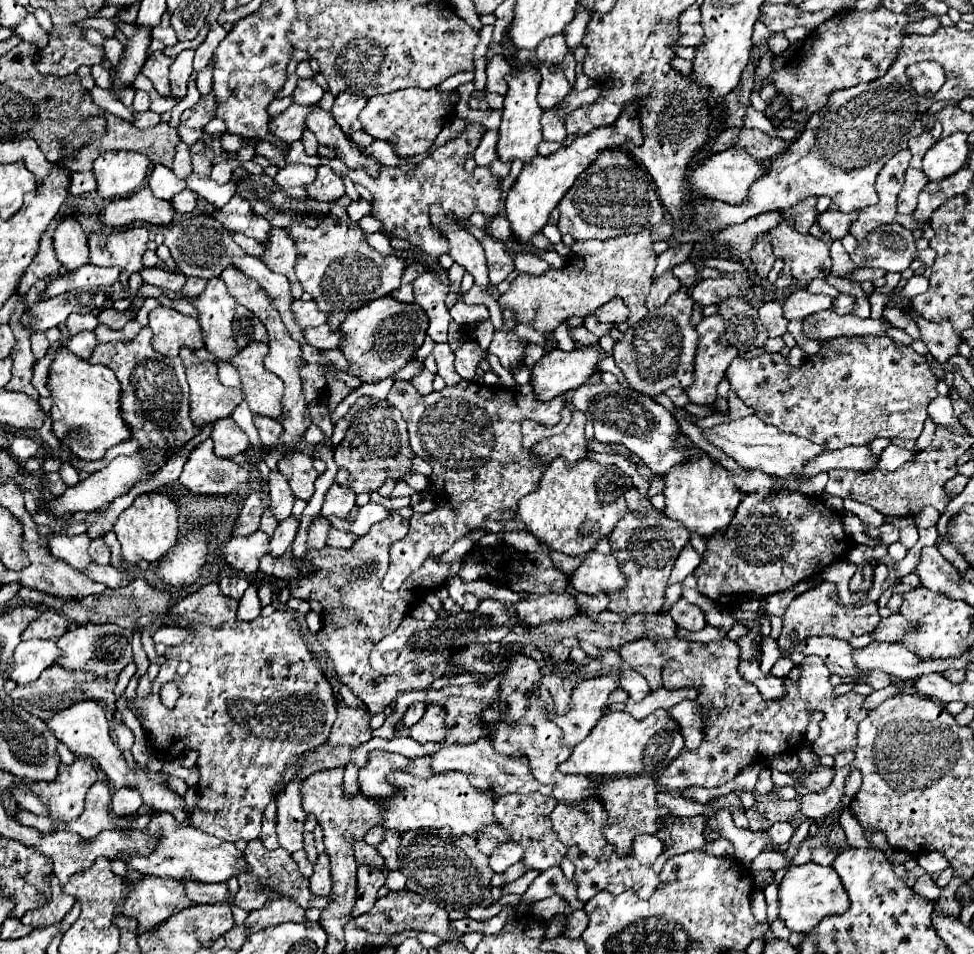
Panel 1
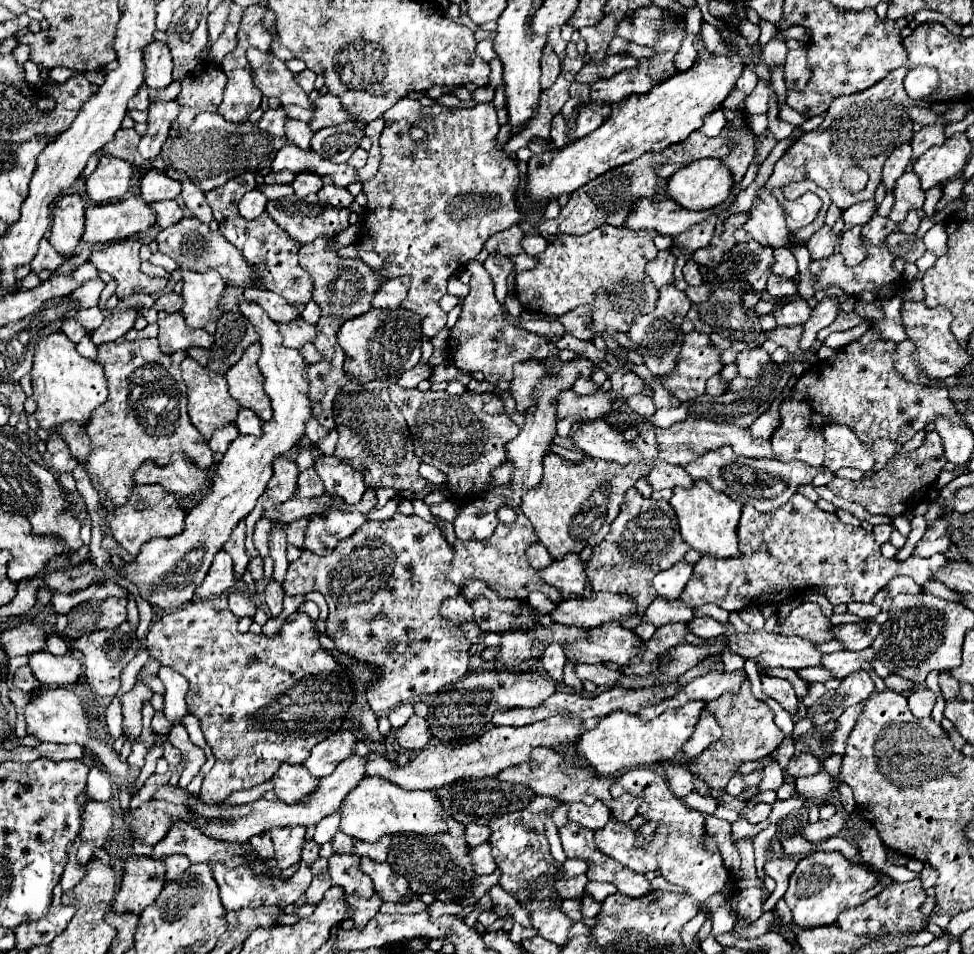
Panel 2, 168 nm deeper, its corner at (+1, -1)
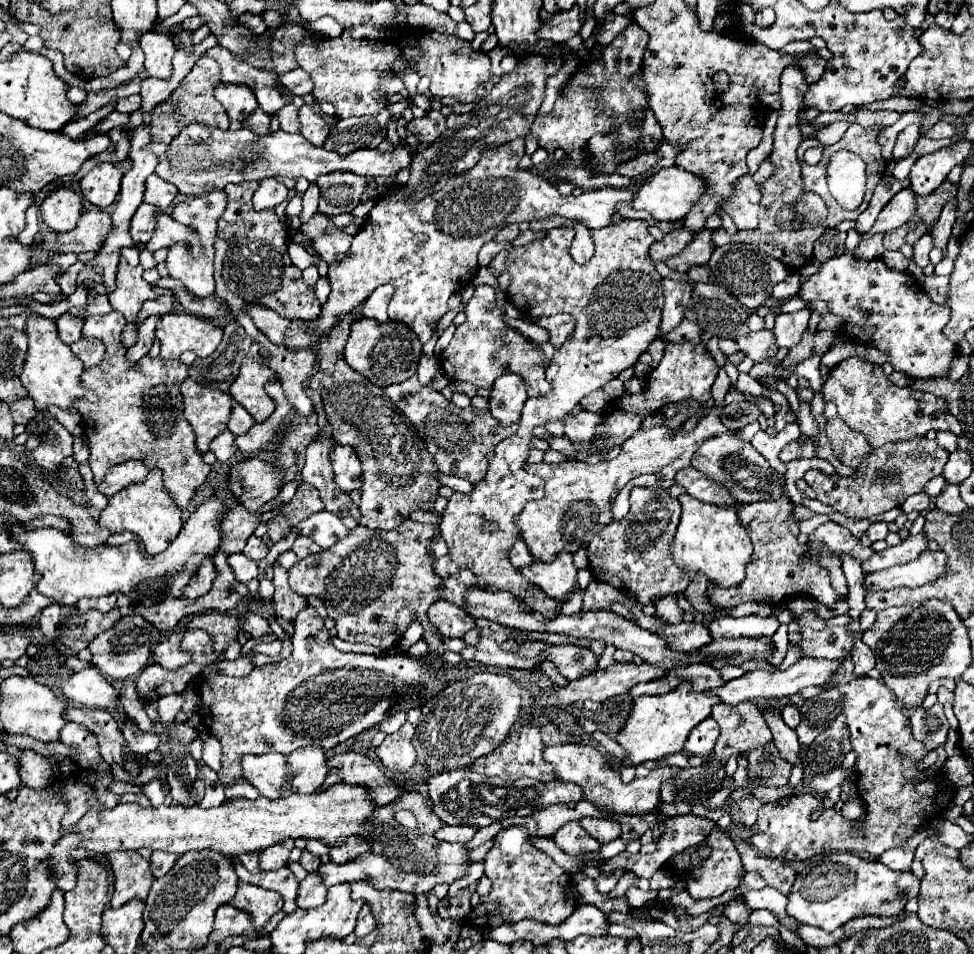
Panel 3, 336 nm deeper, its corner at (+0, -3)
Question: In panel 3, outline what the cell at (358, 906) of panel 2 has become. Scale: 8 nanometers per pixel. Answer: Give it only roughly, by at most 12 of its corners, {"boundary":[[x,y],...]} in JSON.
{"boundary":[[365,904],[357,918],[355,936],[363,938],[375,928],[371,908]]}

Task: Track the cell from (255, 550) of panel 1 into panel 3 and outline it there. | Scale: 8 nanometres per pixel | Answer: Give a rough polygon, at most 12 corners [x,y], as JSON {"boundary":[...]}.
{"boundary":[[205,558],[183,598],[203,596],[215,578],[213,558]]}

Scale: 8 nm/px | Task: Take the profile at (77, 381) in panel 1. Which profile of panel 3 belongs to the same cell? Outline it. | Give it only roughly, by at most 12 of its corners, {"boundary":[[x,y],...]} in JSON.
{"boundary":[[29,316],[21,382],[39,412],[95,400],[55,322]]}

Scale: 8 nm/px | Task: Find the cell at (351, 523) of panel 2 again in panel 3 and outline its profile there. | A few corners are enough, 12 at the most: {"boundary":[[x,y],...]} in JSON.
{"boundary":[[323,510],[291,526],[289,534],[311,538],[331,548],[349,530]]}

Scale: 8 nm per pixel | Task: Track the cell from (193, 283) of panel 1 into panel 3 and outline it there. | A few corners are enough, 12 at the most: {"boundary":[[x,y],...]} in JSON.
{"boundary":[[147,318],[137,328],[137,342],[127,350],[127,360],[147,356],[155,340],[155,322]]}

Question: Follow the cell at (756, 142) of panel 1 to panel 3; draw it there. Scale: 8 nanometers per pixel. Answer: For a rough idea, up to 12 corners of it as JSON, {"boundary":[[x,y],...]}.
{"boundary":[[655,152],[621,162],[615,174],[633,178],[657,162]]}

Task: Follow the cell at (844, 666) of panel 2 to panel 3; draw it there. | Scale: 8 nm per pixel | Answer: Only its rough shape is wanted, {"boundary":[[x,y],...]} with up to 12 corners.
{"boundary":[[801,658],[715,688],[725,704],[781,700],[825,684],[839,660]]}

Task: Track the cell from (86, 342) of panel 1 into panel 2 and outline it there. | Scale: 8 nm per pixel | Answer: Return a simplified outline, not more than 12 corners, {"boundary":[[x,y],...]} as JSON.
{"boundary":[[136,310],[106,316],[90,332],[96,346],[124,336],[134,326]]}

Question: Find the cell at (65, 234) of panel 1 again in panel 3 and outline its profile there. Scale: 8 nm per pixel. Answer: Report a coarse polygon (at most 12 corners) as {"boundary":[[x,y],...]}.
{"boundary":[[53,190],[41,204],[43,222],[55,232],[75,228],[81,196]]}

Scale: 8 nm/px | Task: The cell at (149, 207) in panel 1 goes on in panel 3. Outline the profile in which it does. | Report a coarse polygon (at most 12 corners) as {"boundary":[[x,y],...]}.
{"boundary":[[85,210],[71,232],[41,242],[47,254],[99,252],[109,214]]}

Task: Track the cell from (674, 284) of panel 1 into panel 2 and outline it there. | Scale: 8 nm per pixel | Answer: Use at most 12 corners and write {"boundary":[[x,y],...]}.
{"boundary":[[658,252],[646,274],[660,290],[674,284],[674,254]]}

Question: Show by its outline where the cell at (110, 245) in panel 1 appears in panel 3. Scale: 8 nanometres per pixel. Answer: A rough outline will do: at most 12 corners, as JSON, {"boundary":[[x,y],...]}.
{"boundary":[[121,258],[111,308],[127,324],[137,326],[145,300],[155,298],[153,286]]}

